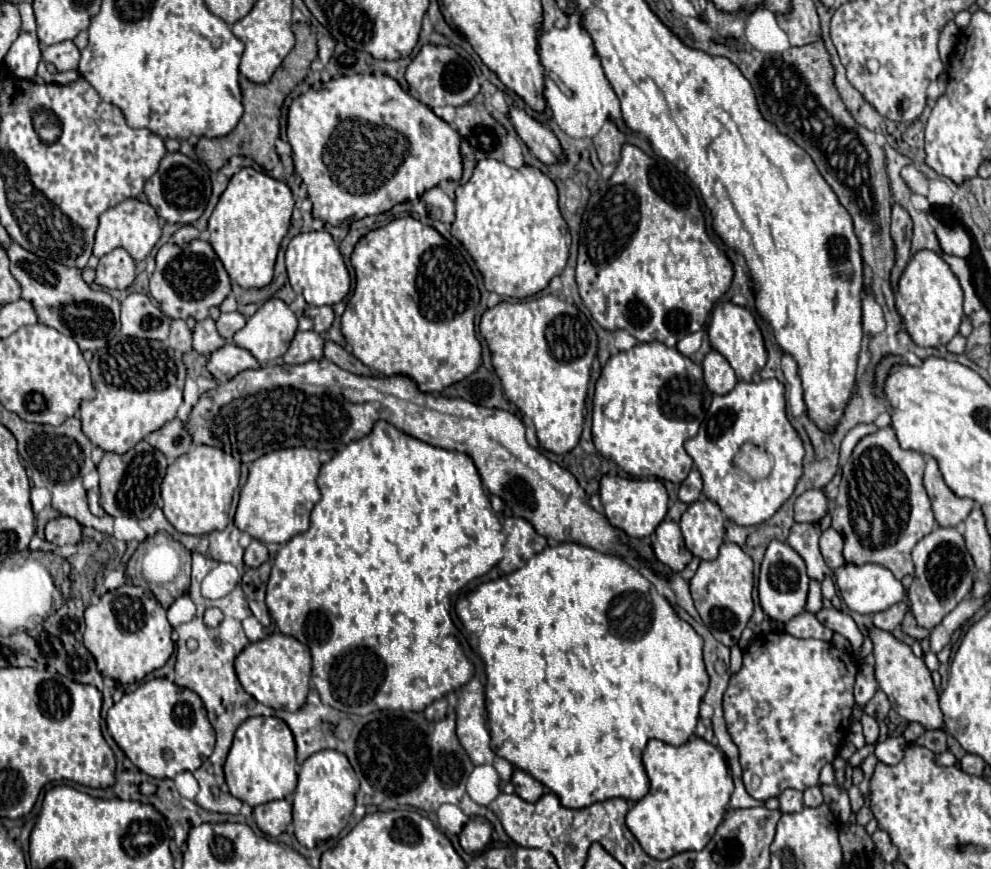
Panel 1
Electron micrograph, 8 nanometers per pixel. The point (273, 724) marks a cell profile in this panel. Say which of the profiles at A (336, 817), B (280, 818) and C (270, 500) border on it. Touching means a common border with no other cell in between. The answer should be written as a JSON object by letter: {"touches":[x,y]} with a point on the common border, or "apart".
{"A":{"touches":[297,782]},"B":{"touches":[272,800]},"C":"apart"}

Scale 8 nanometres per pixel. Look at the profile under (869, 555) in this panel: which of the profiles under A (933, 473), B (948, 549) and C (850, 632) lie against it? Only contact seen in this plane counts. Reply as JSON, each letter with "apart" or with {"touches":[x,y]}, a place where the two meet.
{"A":{"touches":[924,487]},"B":{"touches":[914,548]},"C":"apart"}

